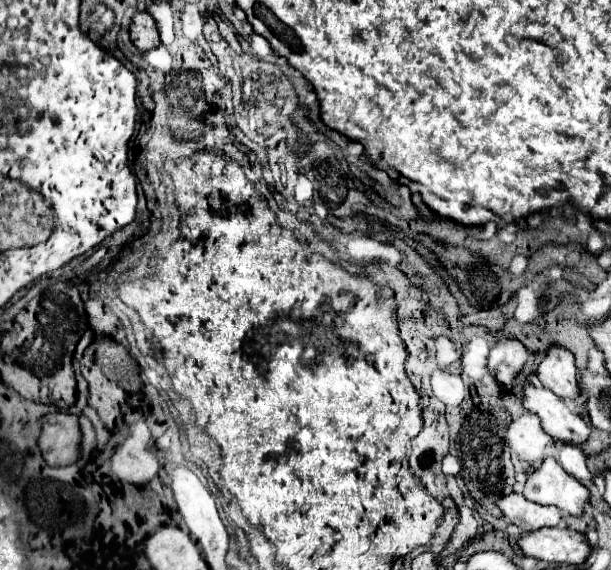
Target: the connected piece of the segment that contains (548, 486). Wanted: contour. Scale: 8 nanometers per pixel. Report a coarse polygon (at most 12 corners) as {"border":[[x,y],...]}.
{"border":[[553,458],[529,476],[523,496],[581,516],[589,490]]}

